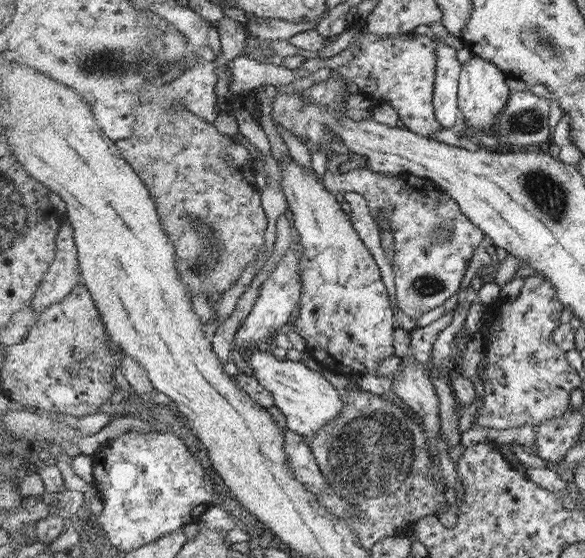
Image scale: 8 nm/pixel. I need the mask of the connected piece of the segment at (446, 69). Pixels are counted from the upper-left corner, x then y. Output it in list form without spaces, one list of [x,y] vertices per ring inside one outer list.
[[[437,40],[436,93],[433,107],[443,128],[454,129],[459,121],[457,90],[462,65],[456,57],[457,51],[445,41]]]

